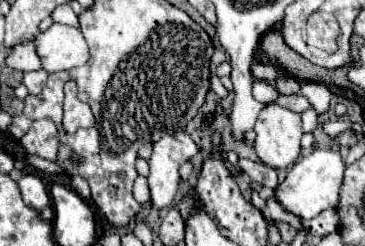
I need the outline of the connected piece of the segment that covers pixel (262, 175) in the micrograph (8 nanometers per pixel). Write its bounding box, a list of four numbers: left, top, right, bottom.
[223,157,277,189]

